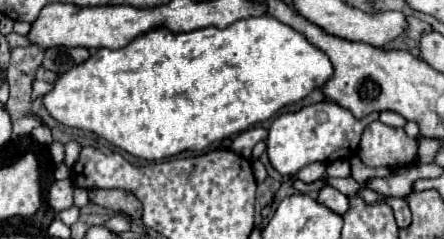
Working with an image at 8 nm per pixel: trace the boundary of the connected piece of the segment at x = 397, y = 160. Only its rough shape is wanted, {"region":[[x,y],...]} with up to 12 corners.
{"region":[[373,121],[359,157],[369,167],[411,167],[417,143],[405,129]]}

